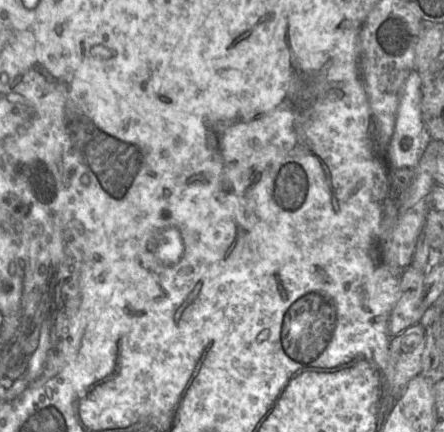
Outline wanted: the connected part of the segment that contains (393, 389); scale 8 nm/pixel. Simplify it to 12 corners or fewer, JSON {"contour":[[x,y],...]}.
{"contour":[[426,329],[391,337],[386,367],[389,402],[421,374]]}

